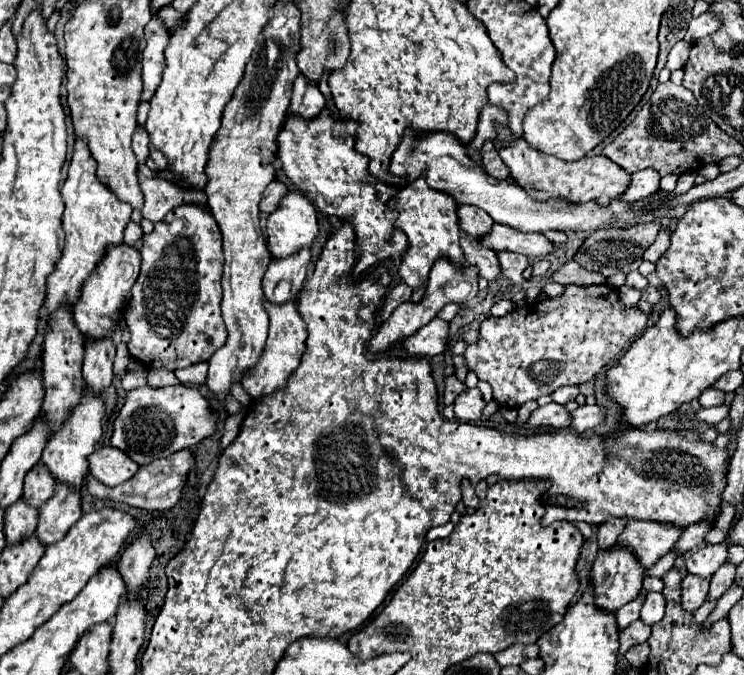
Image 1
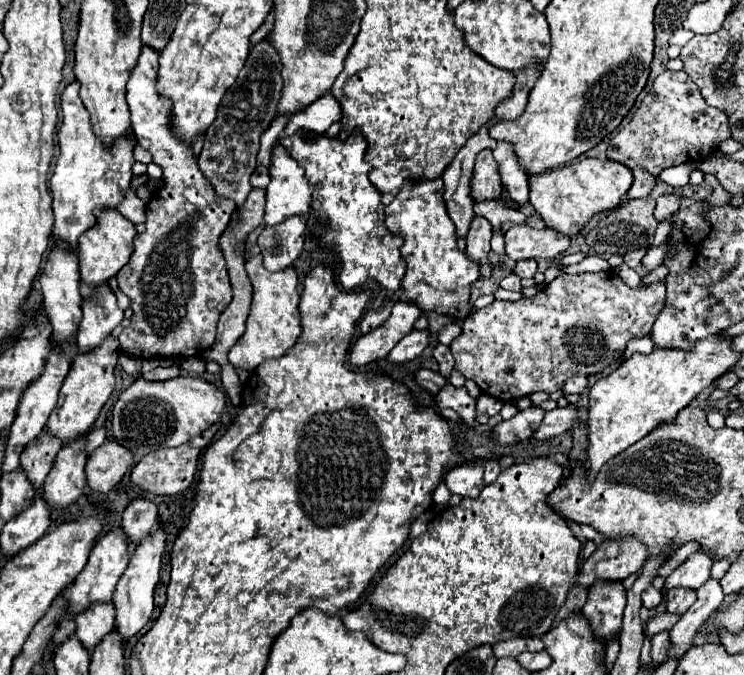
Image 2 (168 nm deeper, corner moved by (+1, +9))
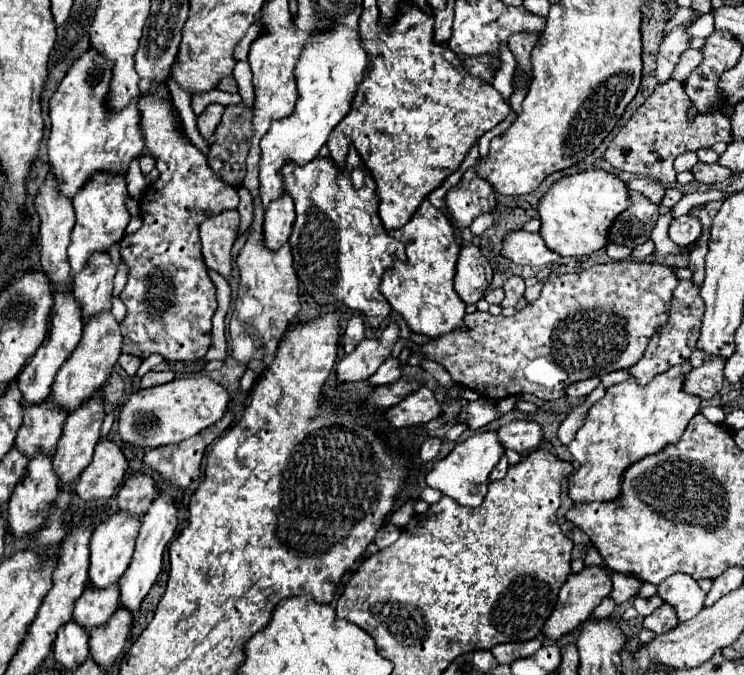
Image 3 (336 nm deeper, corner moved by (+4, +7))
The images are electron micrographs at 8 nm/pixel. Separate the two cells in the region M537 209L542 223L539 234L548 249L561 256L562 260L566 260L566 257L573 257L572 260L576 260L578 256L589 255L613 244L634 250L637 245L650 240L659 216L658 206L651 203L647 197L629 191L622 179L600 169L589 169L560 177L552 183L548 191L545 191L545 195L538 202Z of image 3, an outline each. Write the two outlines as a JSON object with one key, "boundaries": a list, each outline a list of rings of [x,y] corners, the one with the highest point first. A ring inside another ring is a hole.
{"boundaries":[[[[589,169],[564,175],[552,183],[538,202],[537,209],[540,223],[542,223],[539,234],[548,249],[561,256],[562,260],[566,260],[566,257],[573,257],[572,260],[576,260],[578,256],[589,255],[607,246],[607,234],[612,222],[627,207],[629,207],[628,187],[622,179],[613,173],[600,169]]],[[[629,191],[629,207],[612,222],[607,245],[621,245],[634,250],[650,240],[658,219],[658,206],[642,194]]]]}

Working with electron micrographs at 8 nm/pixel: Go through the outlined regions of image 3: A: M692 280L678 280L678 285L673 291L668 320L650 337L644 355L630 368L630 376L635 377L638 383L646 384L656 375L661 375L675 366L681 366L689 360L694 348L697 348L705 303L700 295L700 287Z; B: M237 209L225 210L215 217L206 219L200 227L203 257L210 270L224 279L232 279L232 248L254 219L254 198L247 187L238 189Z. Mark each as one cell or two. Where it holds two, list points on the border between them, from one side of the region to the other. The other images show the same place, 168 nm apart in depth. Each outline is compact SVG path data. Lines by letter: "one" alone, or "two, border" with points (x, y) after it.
A: one
B: two, border (237, 209), (240, 217), (239, 235)

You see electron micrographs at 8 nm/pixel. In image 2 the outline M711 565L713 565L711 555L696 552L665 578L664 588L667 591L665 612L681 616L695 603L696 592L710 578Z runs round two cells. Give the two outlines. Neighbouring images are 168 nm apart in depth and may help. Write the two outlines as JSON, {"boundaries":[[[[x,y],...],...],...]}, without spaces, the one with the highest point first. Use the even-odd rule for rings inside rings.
{"boundaries":[[[[702,552],[693,553],[665,578],[665,590],[681,587],[697,592],[710,578],[711,565],[713,565],[711,555]]],[[[677,587],[667,591],[667,603],[665,603],[665,612],[677,616],[683,615],[693,603],[695,603],[697,593],[692,589],[683,589]]]]}

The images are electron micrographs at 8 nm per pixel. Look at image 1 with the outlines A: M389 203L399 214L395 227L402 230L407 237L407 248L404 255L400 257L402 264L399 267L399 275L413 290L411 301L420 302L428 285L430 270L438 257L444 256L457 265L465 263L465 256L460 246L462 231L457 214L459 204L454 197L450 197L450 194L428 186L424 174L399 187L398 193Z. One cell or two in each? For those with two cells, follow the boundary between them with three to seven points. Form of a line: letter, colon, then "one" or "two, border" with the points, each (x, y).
A: one

